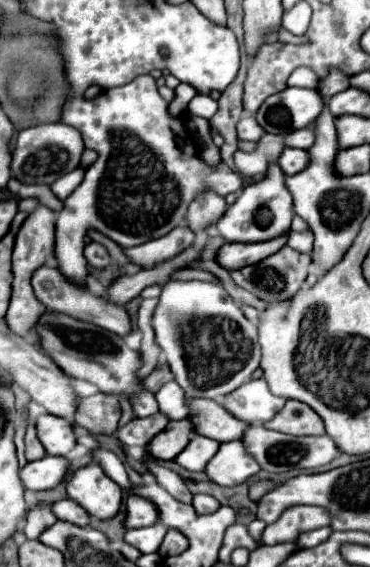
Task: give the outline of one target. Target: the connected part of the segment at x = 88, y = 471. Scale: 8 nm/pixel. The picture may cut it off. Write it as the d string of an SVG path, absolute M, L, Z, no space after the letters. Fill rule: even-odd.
M91 463L77 469L67 479L67 495L77 501L91 517L111 519L117 515L121 505L121 487L111 481L101 465Z

